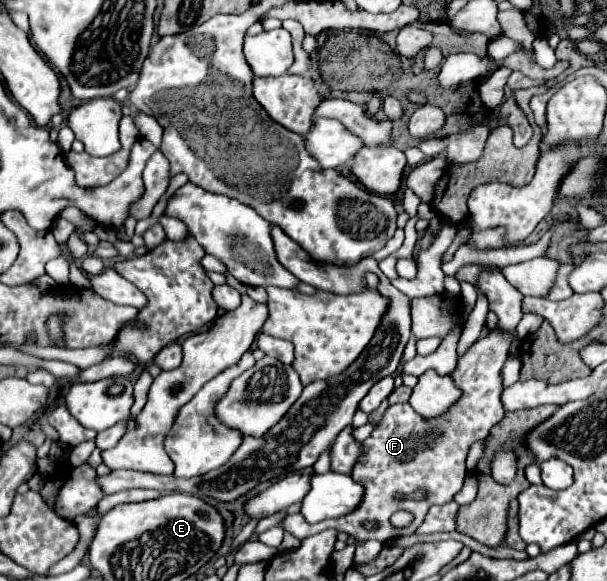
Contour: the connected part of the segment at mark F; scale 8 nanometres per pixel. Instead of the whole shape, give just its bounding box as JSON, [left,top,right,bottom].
[284,267,522,541]

